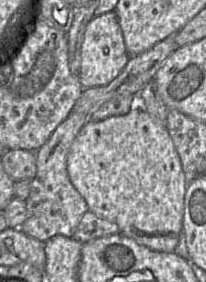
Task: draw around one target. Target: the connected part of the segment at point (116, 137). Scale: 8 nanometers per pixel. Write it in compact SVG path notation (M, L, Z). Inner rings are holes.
M138 106L126 115L113 116L98 122L88 121L72 143L67 156L67 171L71 183L88 204L89 211L93 212L102 219L106 219L117 224L121 234L134 239L139 244L144 245L151 250L174 252L183 226L185 195L187 190L186 178L179 154L174 146L172 138L169 135L166 125L156 122L145 109Z

